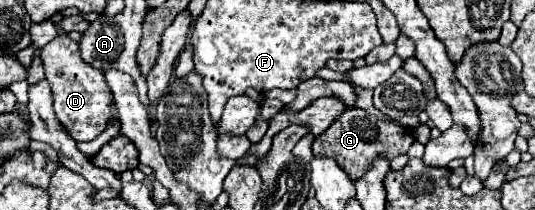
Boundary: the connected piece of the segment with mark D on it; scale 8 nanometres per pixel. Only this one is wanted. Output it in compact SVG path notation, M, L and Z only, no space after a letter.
M58 35L48 45L44 45L42 61L44 61L46 79L52 87L56 116L74 141L92 141L108 127L110 119L112 121L118 119L118 115L110 109L110 105L114 103L112 91L102 71L96 71L94 67L86 65L80 59L78 43L74 43L66 35Z

